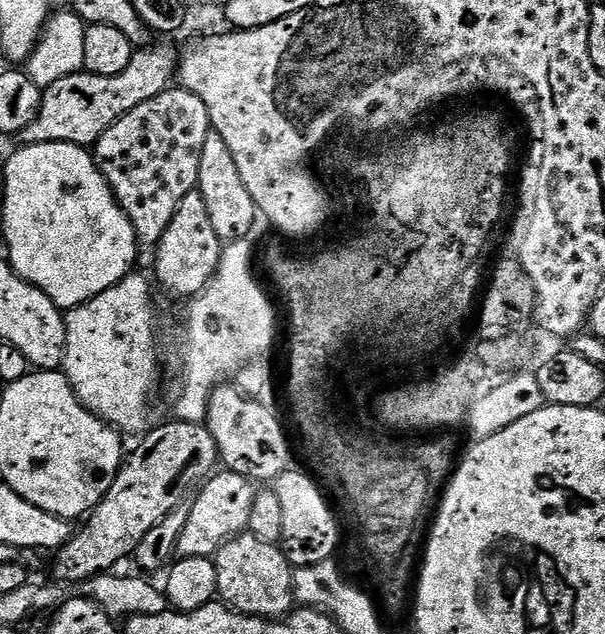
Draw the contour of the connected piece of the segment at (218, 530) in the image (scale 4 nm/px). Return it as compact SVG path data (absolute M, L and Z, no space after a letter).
M221 469L210 475L188 504L189 516L187 525L183 525L183 533L179 533L177 555L181 557L198 555L204 559L216 555L217 550L225 542L242 534L248 528L251 521L251 505L256 496L254 480L239 473Z

